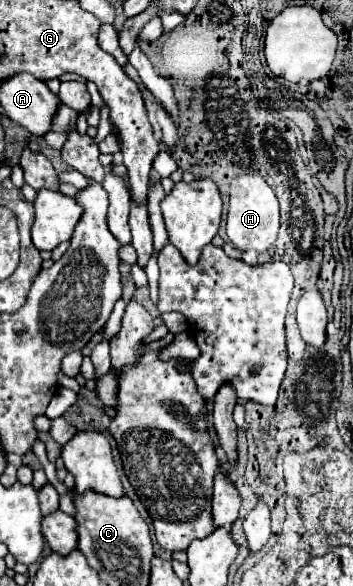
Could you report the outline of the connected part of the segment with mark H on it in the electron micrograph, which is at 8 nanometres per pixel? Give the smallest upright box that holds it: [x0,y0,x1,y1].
[226,175,280,253]

